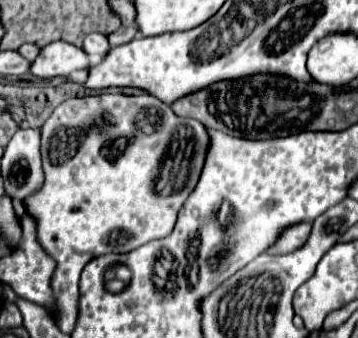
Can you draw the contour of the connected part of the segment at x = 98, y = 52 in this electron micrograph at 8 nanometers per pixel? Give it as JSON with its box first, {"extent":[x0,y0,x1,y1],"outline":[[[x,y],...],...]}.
{"extent":[84,34,110,64],"outline":[[[88,34],[86,38],[84,38],[84,52],[88,54],[88,58],[90,58],[90,62],[92,64],[98,64],[100,60],[104,60],[104,56],[108,54],[108,50],[110,50],[110,42],[108,42],[108,36],[104,36],[104,34]]]}

